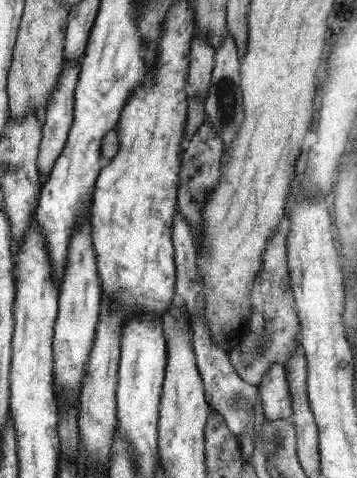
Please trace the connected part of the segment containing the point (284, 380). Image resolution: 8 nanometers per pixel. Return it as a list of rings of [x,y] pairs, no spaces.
[[[273,363],[260,382],[264,416],[269,420],[289,420],[292,400],[285,365]]]

